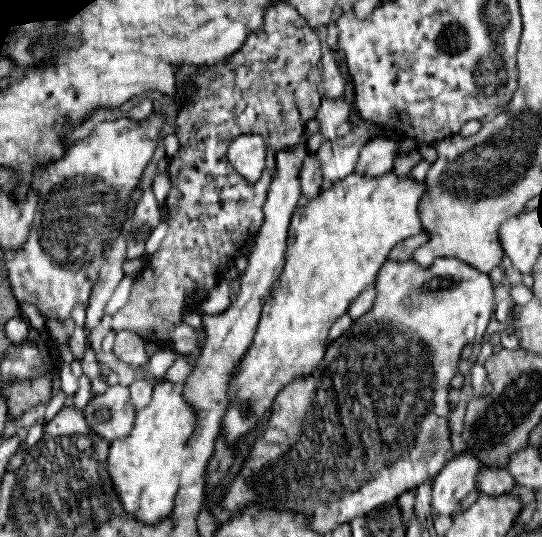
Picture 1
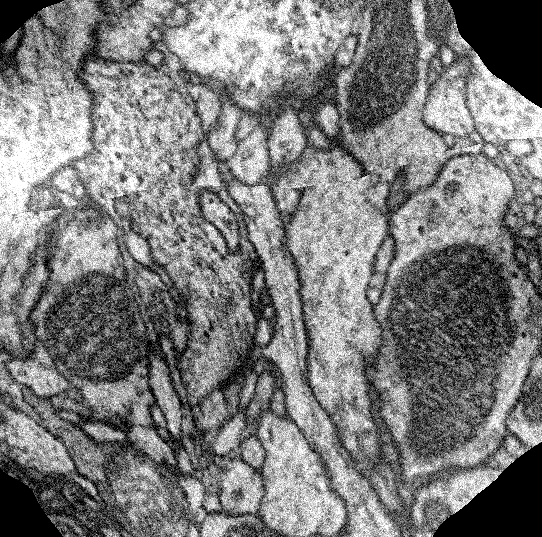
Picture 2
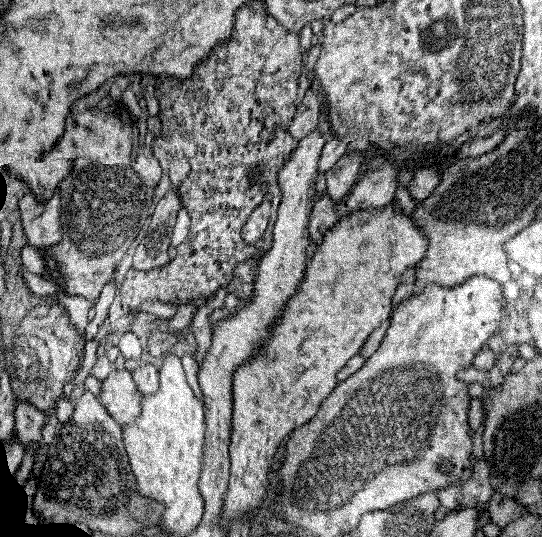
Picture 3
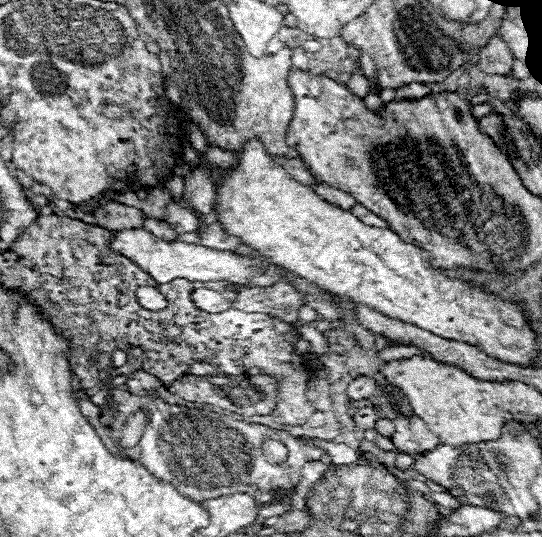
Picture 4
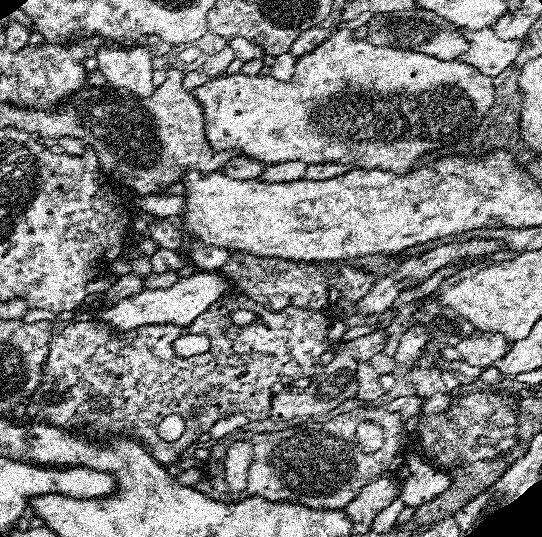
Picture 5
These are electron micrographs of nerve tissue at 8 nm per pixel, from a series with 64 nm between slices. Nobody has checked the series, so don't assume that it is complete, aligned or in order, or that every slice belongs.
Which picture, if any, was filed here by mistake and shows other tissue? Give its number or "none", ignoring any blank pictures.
none

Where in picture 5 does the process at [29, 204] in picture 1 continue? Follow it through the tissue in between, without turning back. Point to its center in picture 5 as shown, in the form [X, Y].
[361, 511]

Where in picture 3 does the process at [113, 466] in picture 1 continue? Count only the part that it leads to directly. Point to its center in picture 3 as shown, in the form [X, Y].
[164, 458]

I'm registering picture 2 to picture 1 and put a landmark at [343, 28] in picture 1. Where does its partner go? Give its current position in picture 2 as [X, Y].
[178, 47]

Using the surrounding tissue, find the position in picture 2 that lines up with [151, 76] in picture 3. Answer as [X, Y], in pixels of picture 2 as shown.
[58, 172]

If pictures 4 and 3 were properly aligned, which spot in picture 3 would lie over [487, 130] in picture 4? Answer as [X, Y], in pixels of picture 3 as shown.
[428, 488]

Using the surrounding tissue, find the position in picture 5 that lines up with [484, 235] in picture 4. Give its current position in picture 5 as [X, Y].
[434, 122]

